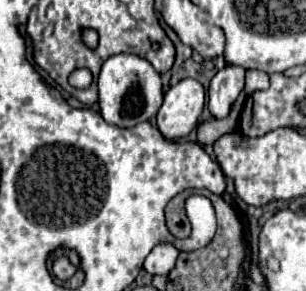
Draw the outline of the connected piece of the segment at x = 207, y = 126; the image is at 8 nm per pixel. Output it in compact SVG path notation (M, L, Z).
M245 93L239 95L239 99L233 103L231 113L229 113L227 117L203 121L203 123L197 127L197 141L199 141L201 145L213 145L221 135L235 131L235 129L237 129L237 123L239 123L239 113L241 113L241 109L243 109L243 101L245 101Z

